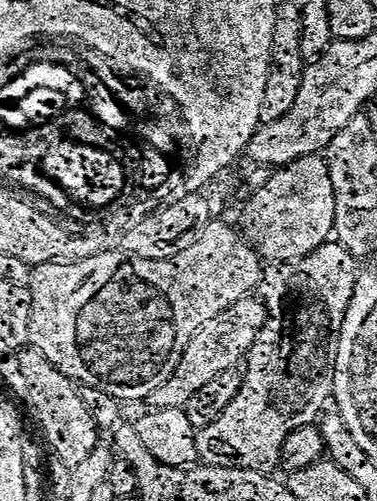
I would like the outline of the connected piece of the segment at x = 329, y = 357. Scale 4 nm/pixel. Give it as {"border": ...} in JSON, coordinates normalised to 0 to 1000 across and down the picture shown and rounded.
{"border":[[[870,479],[817,515],[798,515],[764,529],[759,539],[761,549],[751,563],[714,573],[703,589],[714,633],[703,655],[687,665],[676,693],[653,717],[655,739],[650,737],[645,772],[634,776],[618,806],[597,814],[597,822],[573,842],[525,860],[531,916],[560,916],[586,930],[621,930],[626,938],[737,940],[751,918],[756,882],[777,870],[777,862],[788,862],[788,854],[838,848],[870,816],[867,800],[889,778],[899,681],[915,675],[923,625],[942,573],[952,569],[958,531],[897,479]]]}

